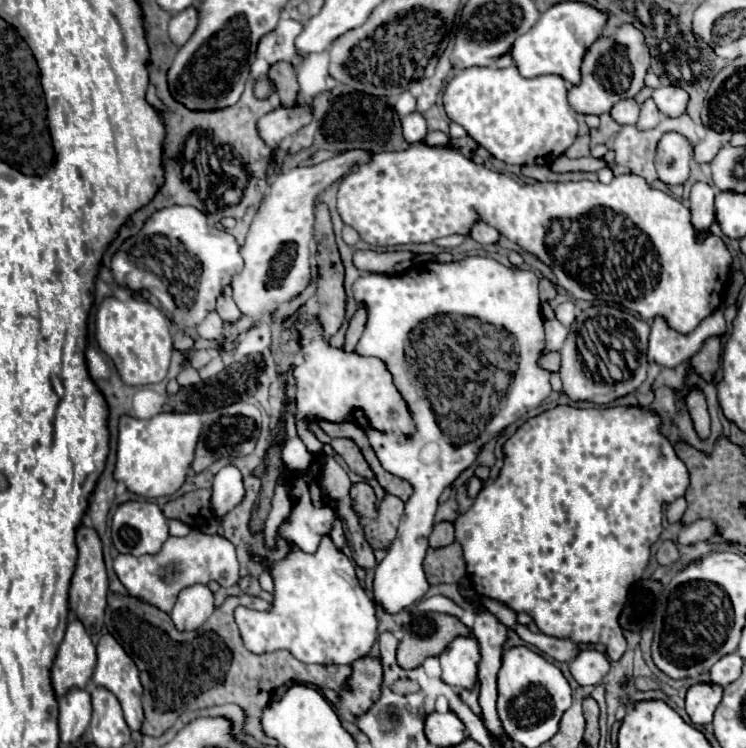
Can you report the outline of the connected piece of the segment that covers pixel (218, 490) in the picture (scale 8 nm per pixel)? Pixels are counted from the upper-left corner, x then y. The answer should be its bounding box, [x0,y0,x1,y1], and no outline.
[211,466,243,520]

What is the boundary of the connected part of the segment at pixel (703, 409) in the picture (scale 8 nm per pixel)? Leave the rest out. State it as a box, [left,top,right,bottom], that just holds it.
[687,390,709,438]

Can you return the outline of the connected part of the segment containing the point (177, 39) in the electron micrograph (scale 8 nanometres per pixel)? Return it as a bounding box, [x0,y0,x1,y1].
[167,6,197,46]

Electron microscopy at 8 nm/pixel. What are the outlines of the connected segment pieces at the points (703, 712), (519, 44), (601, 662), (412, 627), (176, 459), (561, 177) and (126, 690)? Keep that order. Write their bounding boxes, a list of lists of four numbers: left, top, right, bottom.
[[685,682,723,724],[513,2,609,84],[569,650,609,686],[397,612,471,670],[113,412,201,498],[521,166,597,182],[91,634,143,730]]

